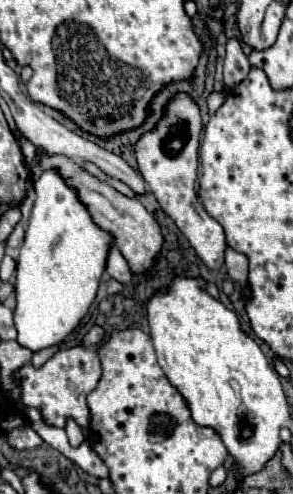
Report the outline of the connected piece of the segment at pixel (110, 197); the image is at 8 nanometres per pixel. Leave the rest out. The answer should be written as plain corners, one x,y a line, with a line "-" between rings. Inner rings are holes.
38,153
34,157
34,161
28,165
28,169
32,171
34,181
40,177
40,173
44,173
48,169
60,173
60,177
66,181
66,185
72,187
76,191
78,199
86,205
94,223
100,229
104,229
106,233
112,235
114,247
120,253
124,253
124,259
128,261
128,265
134,273
144,273
152,265
152,261
160,255
160,249
162,249
162,243
164,243
164,239
160,235
160,227
158,227
156,219
144,209
144,205
136,197
122,195
114,187
110,187
110,185
102,183
100,179
96,179
94,175
90,175
86,169
82,169
74,159
70,159
66,155

